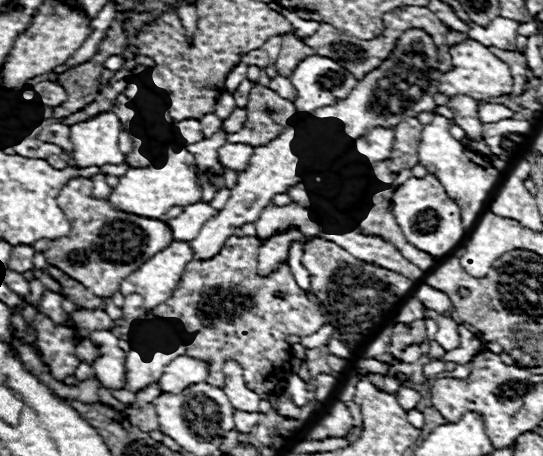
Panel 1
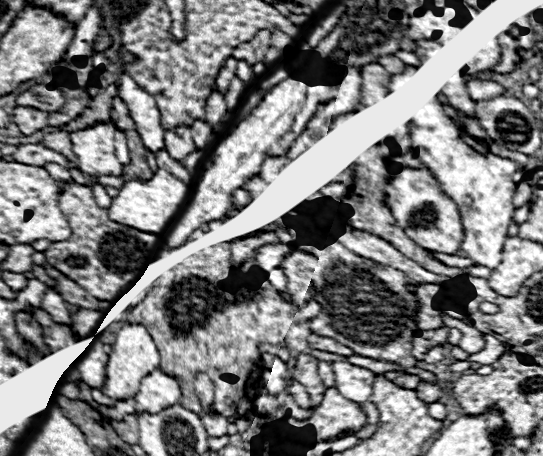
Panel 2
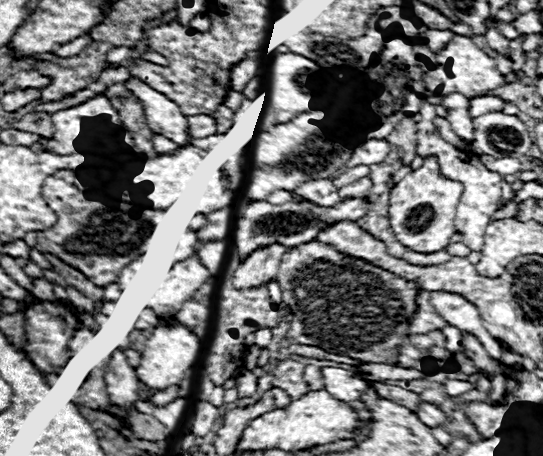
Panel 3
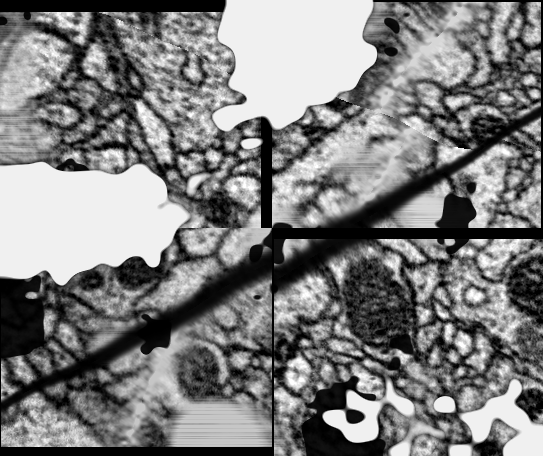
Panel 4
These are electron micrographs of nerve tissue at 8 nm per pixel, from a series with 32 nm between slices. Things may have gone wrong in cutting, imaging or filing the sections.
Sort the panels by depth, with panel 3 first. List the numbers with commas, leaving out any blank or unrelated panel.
3, 1, 2, 4

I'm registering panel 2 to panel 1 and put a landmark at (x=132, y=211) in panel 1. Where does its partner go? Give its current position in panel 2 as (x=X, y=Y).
(x=134, y=224)

